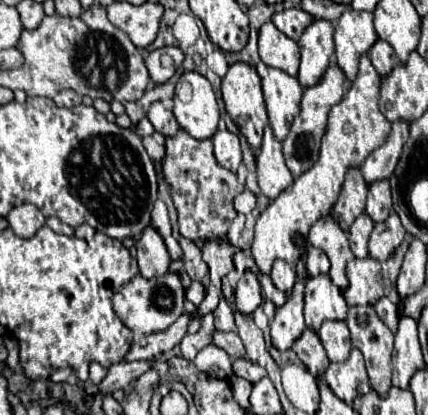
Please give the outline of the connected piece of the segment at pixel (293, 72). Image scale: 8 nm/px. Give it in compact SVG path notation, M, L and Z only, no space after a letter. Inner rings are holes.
M267 22L259 30L259 56L271 66L285 70L289 76L297 76L299 70L299 46L295 40L287 38L273 22Z

